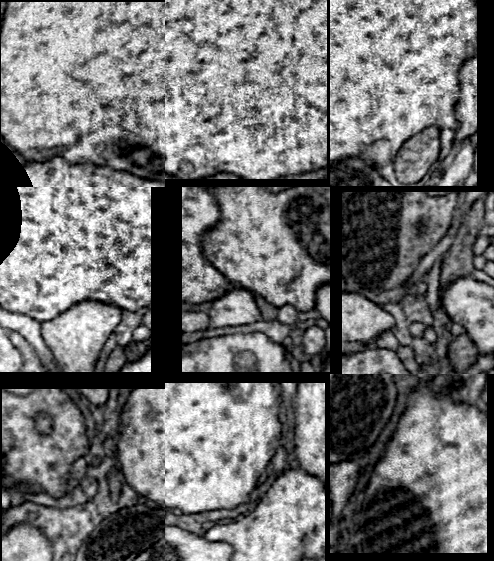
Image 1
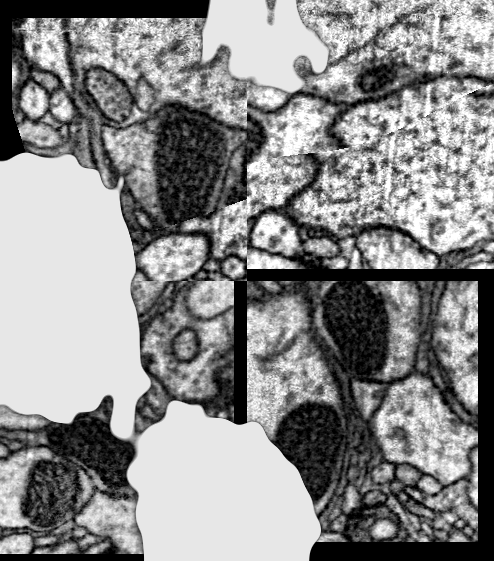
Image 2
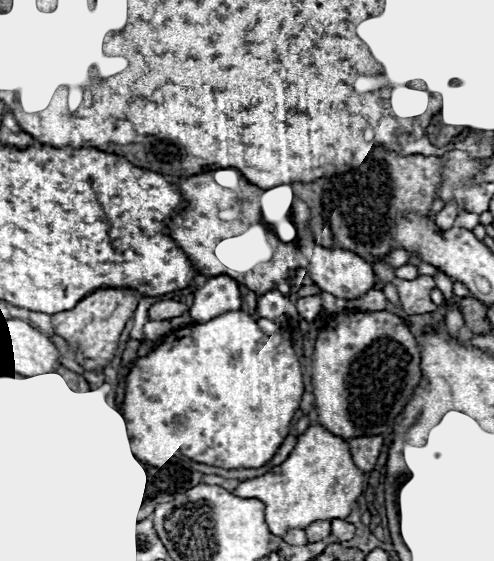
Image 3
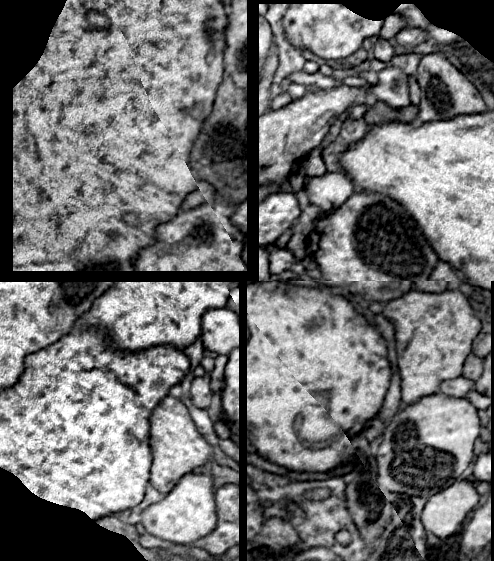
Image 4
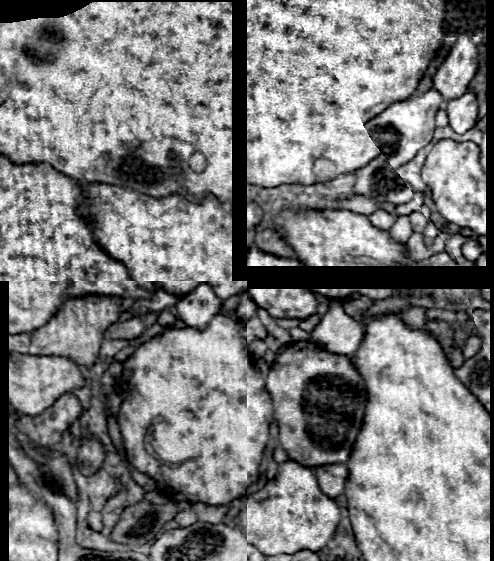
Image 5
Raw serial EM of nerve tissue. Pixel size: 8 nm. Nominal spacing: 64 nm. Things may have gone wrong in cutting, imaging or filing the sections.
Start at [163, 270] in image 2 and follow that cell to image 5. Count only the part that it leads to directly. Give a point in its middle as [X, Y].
[284, 300]

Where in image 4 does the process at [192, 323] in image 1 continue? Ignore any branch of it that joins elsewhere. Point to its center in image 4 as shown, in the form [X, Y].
[200, 391]

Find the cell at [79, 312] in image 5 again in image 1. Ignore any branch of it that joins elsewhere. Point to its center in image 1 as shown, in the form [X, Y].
[77, 337]

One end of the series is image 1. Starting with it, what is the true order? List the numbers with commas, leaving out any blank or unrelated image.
1, 2, 3, 4, 5

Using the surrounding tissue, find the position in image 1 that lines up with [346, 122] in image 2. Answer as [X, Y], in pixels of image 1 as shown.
[196, 203]

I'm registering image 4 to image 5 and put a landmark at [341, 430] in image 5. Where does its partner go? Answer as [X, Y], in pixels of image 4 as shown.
[406, 247]

